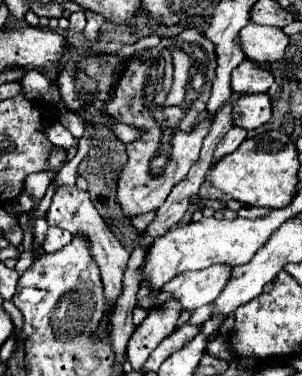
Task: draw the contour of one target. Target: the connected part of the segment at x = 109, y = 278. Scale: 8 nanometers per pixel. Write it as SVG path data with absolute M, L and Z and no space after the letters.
M60 186L52 198L50 210L46 212L46 222L48 226L58 226L64 228L72 234L84 234L90 240L90 252L100 268L100 276L102 276L102 284L104 284L104 298L106 298L106 318L100 322L100 326L96 328L96 332L92 334L92 340L100 340L108 326L110 326L110 318L112 318L112 310L116 308L116 298L122 294L122 280L124 280L124 270L128 264L130 254L124 250L124 246L116 240L116 236L108 230L106 222L102 220L102 216L98 214L98 210L92 206L88 192L78 190L76 186Z

